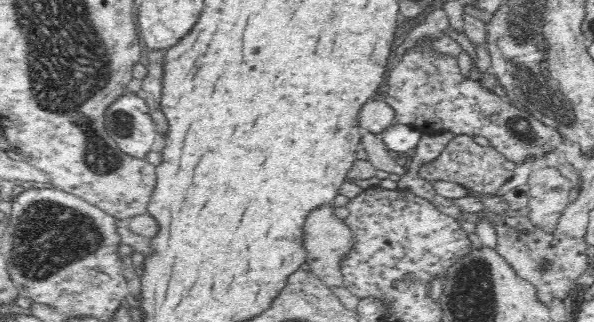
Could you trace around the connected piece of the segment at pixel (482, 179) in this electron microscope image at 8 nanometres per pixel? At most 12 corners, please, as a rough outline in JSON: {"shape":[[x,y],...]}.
{"shape":[[459,134],[421,167],[427,181],[501,193],[515,163]]}

